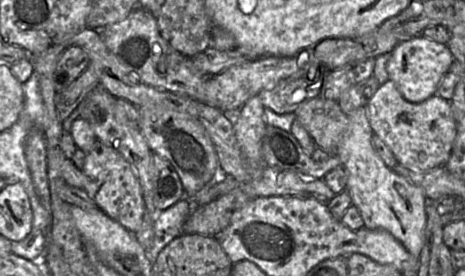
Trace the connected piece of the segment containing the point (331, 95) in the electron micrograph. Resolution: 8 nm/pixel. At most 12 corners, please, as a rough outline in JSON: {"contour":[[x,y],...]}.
{"contour":[[375,58],[329,71],[319,96],[338,101],[373,75]]}

